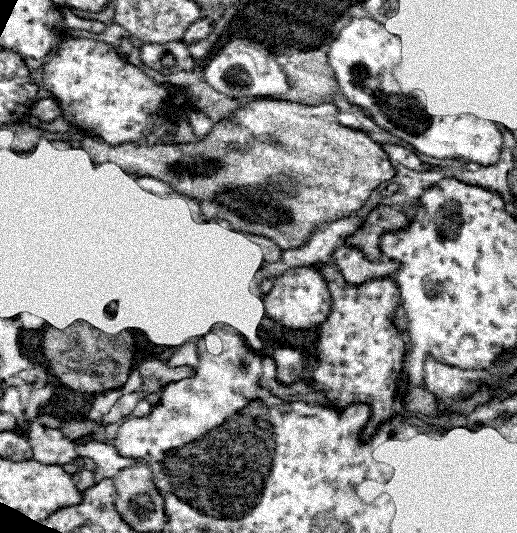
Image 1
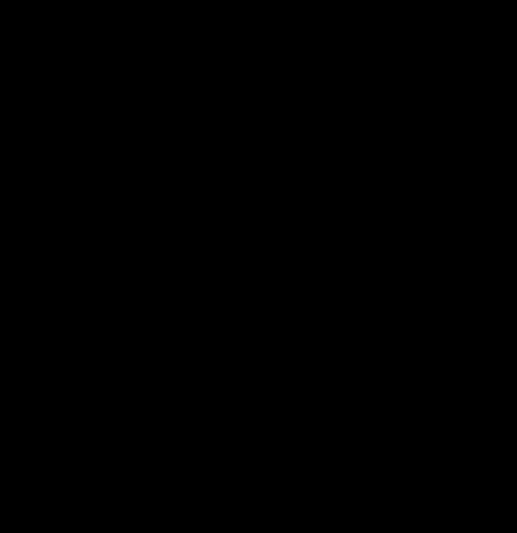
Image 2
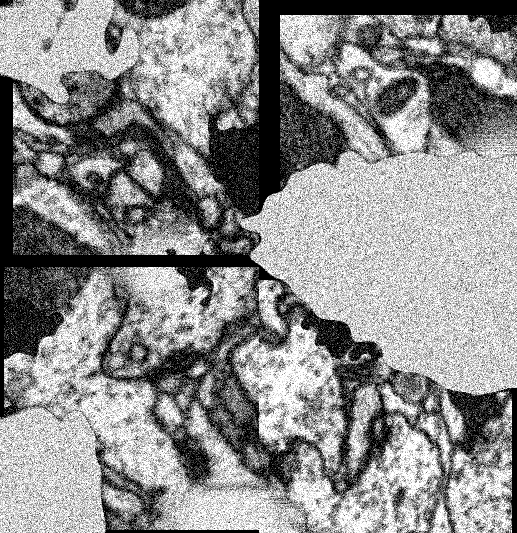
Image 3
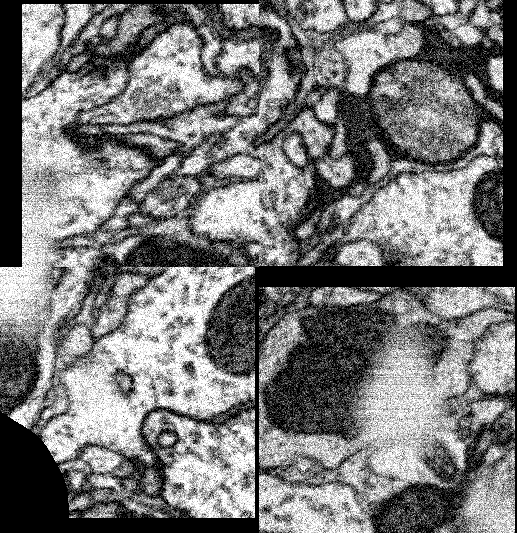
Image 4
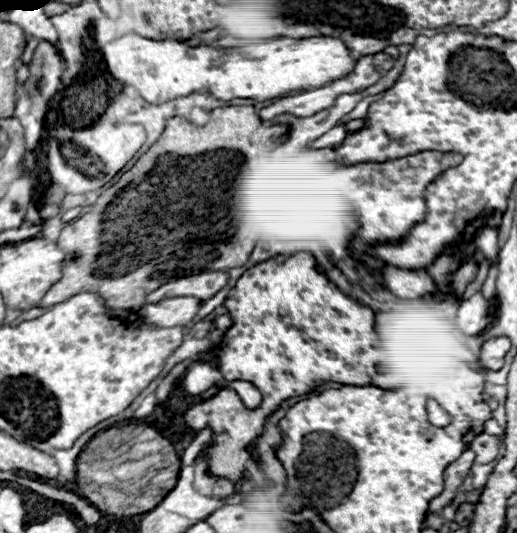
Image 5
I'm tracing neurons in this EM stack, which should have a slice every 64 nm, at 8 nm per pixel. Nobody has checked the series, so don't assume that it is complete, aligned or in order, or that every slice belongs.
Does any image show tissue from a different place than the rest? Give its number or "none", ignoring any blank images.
none

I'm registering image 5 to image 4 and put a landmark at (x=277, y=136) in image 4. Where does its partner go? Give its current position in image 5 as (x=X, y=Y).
(x=270, y=403)

